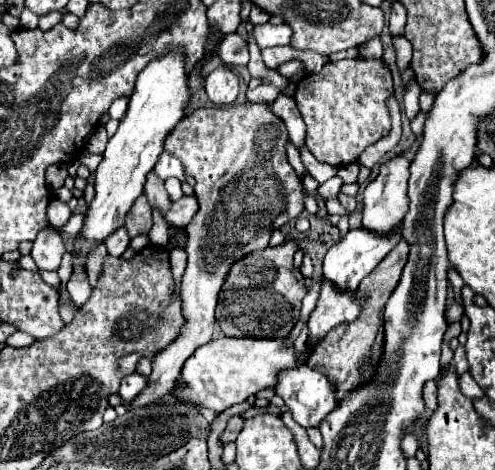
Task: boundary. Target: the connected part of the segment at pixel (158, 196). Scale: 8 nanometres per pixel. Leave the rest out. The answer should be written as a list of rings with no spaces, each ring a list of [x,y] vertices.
[[[148,173],[148,181],[146,181],[146,189],[144,189],[152,209],[160,209],[164,213],[164,209],[170,205],[168,193],[164,189],[164,181],[158,179],[154,173]]]

